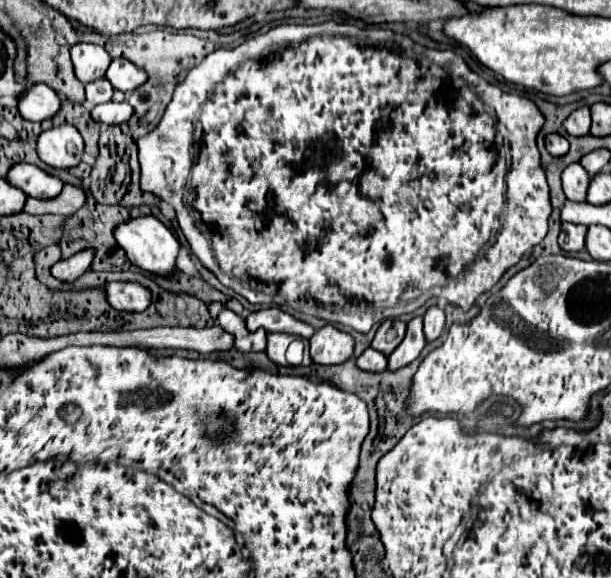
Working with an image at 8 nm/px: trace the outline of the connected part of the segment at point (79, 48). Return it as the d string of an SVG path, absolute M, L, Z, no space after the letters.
M75 43L71 47L71 59L75 65L75 75L81 83L101 79L111 61L105 49L93 43Z

